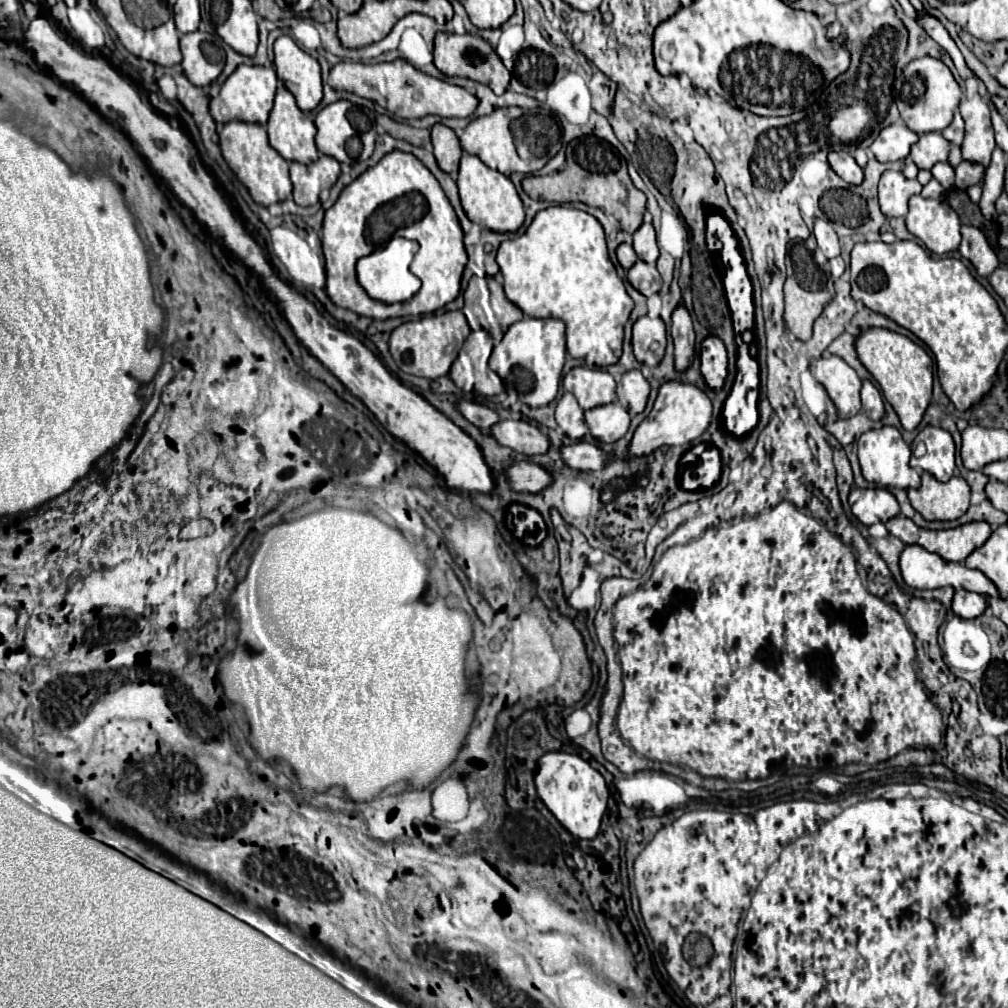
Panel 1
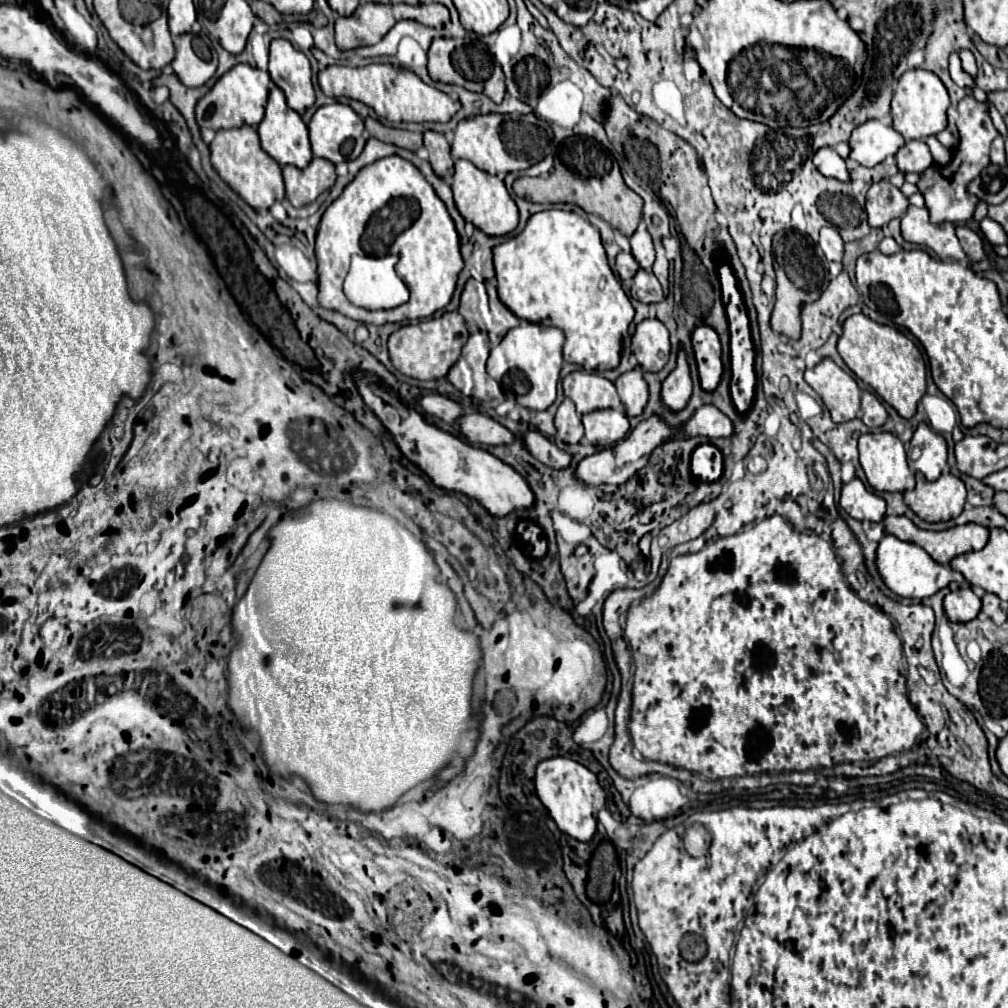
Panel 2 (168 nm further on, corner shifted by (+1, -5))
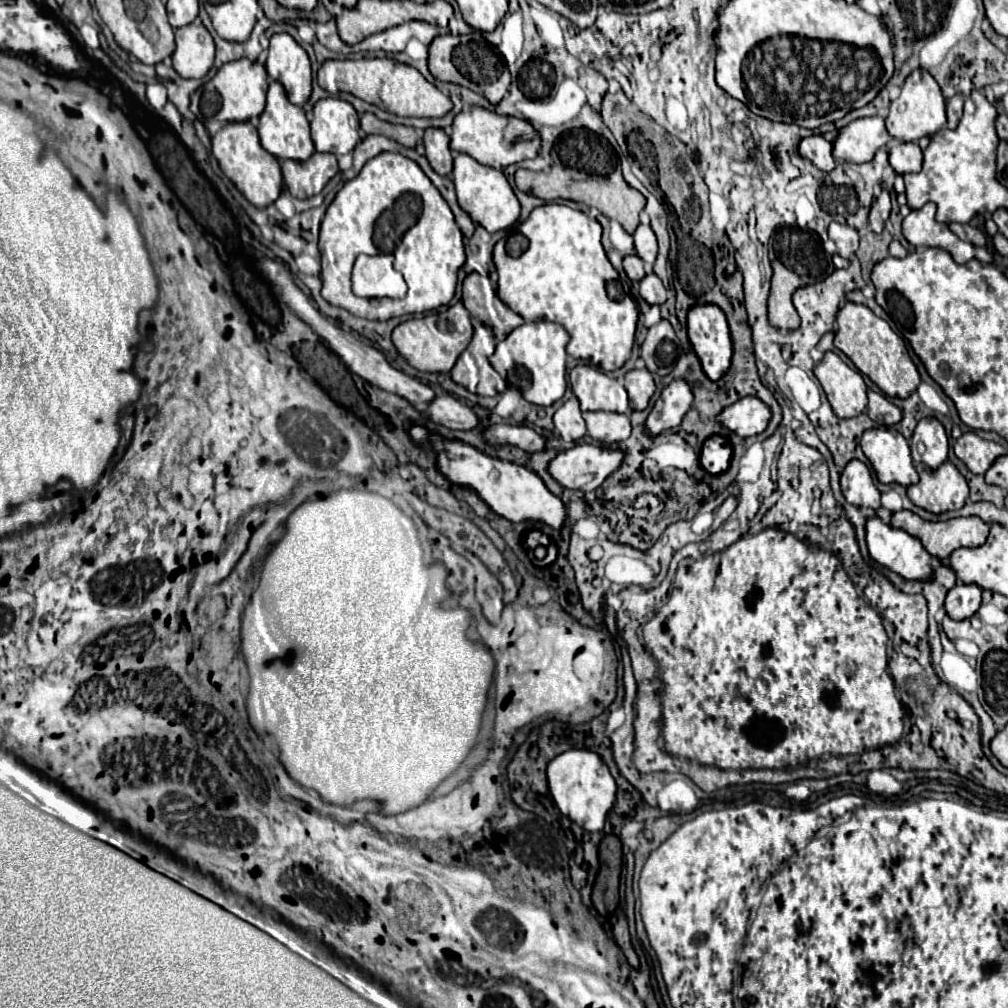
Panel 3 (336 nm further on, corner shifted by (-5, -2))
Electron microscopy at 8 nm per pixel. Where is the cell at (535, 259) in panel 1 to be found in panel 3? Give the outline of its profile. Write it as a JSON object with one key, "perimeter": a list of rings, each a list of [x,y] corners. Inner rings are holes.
{"perimeter":[[[549,203],[535,207],[529,219],[519,225],[519,231],[529,239],[529,249],[521,257],[517,259],[509,257],[505,251],[505,241],[499,241],[493,249],[493,263],[499,275],[497,281],[499,299],[507,307],[511,307],[517,315],[521,315],[525,321],[553,319],[555,323],[561,323],[571,337],[567,345],[567,355],[575,359],[585,359],[591,367],[603,371],[619,369],[631,357],[635,325],[637,325],[637,305],[627,293],[619,293],[619,297],[611,297],[607,291],[607,283],[617,281],[619,275],[603,251],[599,221],[567,205]]]}

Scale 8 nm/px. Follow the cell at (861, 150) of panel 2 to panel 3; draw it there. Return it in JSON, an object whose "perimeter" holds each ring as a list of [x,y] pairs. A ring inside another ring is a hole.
{"perimeter":[[[859,117],[839,129],[833,141],[833,159],[837,163],[867,163],[873,159],[875,151],[893,141],[885,129],[885,119],[881,117]]]}

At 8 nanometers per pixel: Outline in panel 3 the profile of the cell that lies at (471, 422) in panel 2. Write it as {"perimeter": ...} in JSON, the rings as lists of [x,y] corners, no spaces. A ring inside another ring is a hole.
{"perimeter":[[[437,393],[435,399],[425,407],[423,415],[427,415],[433,423],[445,425],[449,429],[473,429],[479,421],[463,401],[449,393]]]}

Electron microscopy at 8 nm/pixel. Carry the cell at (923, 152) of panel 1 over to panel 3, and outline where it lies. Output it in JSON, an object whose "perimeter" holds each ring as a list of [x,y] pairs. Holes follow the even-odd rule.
{"perimeter":[[[893,143],[889,147],[889,165],[897,175],[919,173],[923,163],[923,151],[917,143]]]}

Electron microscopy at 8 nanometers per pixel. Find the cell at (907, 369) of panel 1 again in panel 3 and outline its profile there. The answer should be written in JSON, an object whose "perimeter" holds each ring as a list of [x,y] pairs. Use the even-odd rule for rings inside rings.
{"perimeter":[[[847,301],[839,307],[833,343],[855,363],[855,367],[863,375],[867,375],[889,397],[909,397],[921,383],[917,367],[913,365],[903,339],[889,327],[887,321],[877,317],[869,307],[861,303]]]}

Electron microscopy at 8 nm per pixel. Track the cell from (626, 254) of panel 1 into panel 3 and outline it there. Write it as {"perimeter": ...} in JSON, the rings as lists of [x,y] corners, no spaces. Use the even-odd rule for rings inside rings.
{"perimeter":[[[627,255],[623,259],[623,269],[627,273],[627,277],[631,281],[641,281],[645,277],[645,271],[643,271],[643,261],[637,257],[637,255]]]}

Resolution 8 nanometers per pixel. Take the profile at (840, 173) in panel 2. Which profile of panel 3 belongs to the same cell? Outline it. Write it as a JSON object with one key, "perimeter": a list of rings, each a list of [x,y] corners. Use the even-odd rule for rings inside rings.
{"perimeter":[[[821,135],[803,137],[799,143],[799,155],[809,159],[817,169],[831,171],[835,167],[835,159],[831,155],[831,143],[825,141]]]}

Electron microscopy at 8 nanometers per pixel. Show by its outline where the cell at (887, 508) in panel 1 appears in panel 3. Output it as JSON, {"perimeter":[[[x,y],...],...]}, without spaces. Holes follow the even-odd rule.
{"perimeter":[[[851,459],[851,463],[845,465],[841,473],[841,491],[845,499],[857,507],[881,507],[881,493],[873,485],[871,471],[859,459]]]}

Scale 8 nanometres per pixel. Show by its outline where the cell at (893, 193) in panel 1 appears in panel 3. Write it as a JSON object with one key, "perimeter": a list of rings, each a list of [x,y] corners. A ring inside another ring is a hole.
{"perimeter":[[[881,191],[877,197],[875,197],[875,203],[871,207],[871,213],[869,213],[869,227],[873,233],[881,233],[883,231],[883,225],[885,221],[889,219],[889,211],[891,211],[891,199],[889,199],[889,193],[887,191]]]}

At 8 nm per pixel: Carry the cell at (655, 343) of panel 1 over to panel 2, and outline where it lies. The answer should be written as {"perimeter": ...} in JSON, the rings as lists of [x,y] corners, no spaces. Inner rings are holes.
{"perimeter":[[[657,318],[643,320],[635,328],[631,348],[643,370],[659,372],[669,360],[669,352],[671,352],[669,332]]]}

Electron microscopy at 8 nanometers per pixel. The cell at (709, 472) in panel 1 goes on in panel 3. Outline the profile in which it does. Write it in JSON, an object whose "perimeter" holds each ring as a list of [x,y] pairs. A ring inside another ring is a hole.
{"perimeter":[[[714,435],[704,442],[699,460],[709,474],[718,475],[729,468],[731,458],[730,441],[720,435]]]}

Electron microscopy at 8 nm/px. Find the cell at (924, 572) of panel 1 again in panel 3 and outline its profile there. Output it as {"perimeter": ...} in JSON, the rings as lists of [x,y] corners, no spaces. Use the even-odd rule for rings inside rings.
{"perimeter":[[[877,515],[867,519],[865,525],[865,537],[867,537],[867,547],[869,547],[869,555],[883,567],[899,573],[905,579],[929,579],[931,571],[933,571],[933,557],[923,549],[923,545],[919,543],[919,539],[915,539],[913,535],[901,531],[901,529],[893,529],[891,525],[885,525]]]}

